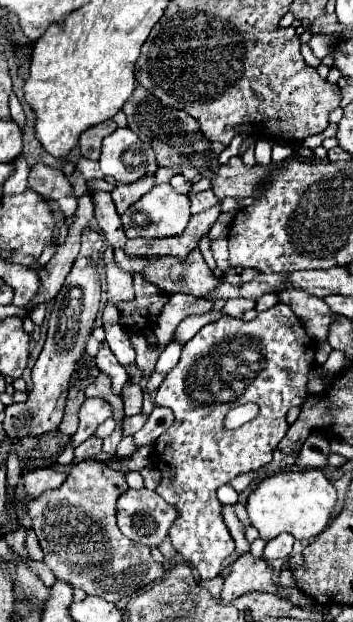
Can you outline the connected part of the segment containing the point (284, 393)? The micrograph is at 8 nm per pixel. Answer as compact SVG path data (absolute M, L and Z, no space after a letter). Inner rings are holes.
M277 303L271 309L259 313L249 323L227 315L221 321L205 325L191 341L187 341L179 363L167 373L165 381L155 393L155 405L169 407L175 415L173 425L153 445L153 465L161 471L161 481L155 493L177 507L179 517L169 531L169 539L179 555L183 555L183 559L199 571L201 581L215 579L221 571L221 563L235 551L235 541L223 521L223 505L219 503L215 491L219 485L229 483L237 475L261 469L273 459L279 441L289 429L285 421L287 411L295 405L301 405L307 395L307 381L315 363L315 349L317 343L305 333L303 323L297 319L291 307L283 303ZM249 401L259 405L259 415L243 427L227 431L223 427L227 411Z

